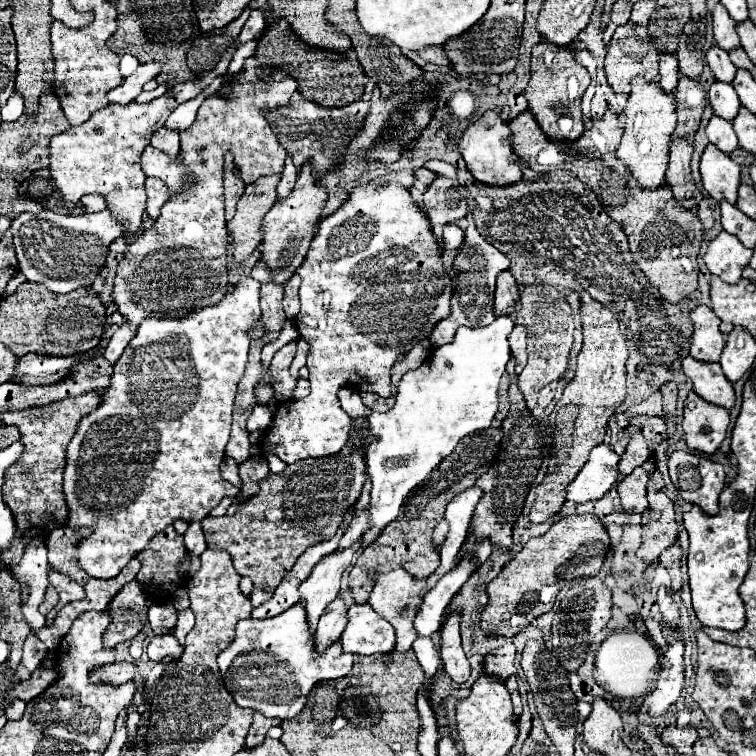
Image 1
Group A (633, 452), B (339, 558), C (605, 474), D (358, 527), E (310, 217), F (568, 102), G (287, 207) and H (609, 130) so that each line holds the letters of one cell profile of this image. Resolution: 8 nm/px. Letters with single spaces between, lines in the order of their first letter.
A
B
C
D
E G
F
H

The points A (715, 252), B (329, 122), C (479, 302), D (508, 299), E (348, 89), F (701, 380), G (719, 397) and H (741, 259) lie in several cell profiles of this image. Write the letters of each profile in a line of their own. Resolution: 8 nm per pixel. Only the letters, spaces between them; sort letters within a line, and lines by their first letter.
A H
B
C
D
E
F G

